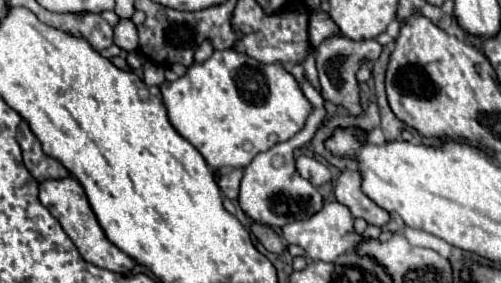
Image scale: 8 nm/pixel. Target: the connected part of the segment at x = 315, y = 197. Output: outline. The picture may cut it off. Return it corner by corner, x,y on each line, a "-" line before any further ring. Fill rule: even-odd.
304,78
304,82
302,82
302,92
304,92
304,96
314,106
314,112
306,120
304,130
298,132
294,138
290,138
286,142
280,142
280,144
272,146
270,150
256,154
254,160
244,168
244,178
242,178
242,186
240,186
240,198
238,200
240,200
242,210
254,222
268,224
272,228
282,228
282,226
286,226
290,222
308,220
310,216
314,216
316,212
320,212
322,206
324,206
320,190
316,186
312,186
306,178
302,178
296,172
296,166
294,166
294,154
292,154
292,150
298,148
298,146
302,146
302,144
308,144
310,138
312,138
312,134
316,132
316,128
322,124
322,118
326,116
324,100
322,100
320,92
310,84
308,78
-
274,156
280,156
280,164
278,166
272,164

